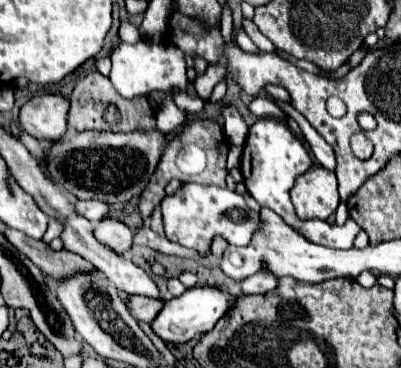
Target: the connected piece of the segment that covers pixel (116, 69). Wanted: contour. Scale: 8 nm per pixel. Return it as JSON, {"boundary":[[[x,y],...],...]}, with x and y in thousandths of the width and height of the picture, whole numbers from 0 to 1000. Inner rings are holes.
{"boundary":[[[349,106],[339,122],[304,117],[279,149],[279,193],[274,220],[284,242],[309,264],[329,269],[344,258],[369,258],[379,247],[399,253],[434,253],[434,280],[444,296],[484,313],[509,291],[509,274],[499,264],[469,258],[469,209],[464,209],[464,160],[459,139],[449,139],[429,117],[384,117],[369,106]]]}

